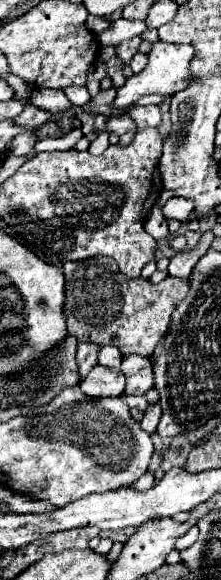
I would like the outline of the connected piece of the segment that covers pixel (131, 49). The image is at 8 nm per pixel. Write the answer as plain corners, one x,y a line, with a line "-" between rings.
133,37
133,39
129,39
129,41
123,41
123,43
119,43
115,49
117,49
117,57
121,59
121,61
131,61
131,57
137,53
137,49
139,49
139,43
141,43
141,37

